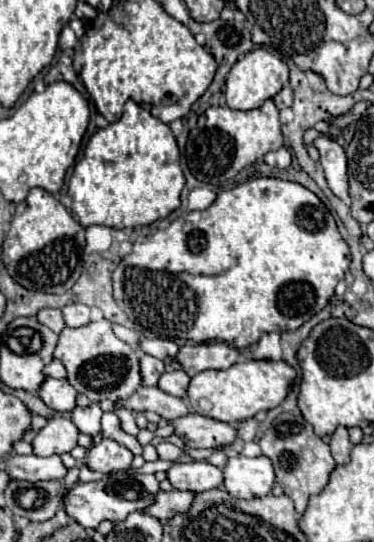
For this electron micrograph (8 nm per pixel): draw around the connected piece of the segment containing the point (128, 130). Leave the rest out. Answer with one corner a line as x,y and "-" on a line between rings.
128,99
124,113
116,123
98,129
84,147
82,159
76,163
68,183
68,195
72,197
72,211
78,221
88,225
106,225
114,229
150,225
160,217
166,217
180,207
180,191
184,187
184,175
180,169
180,151
176,139
166,123
152,117
136,101

